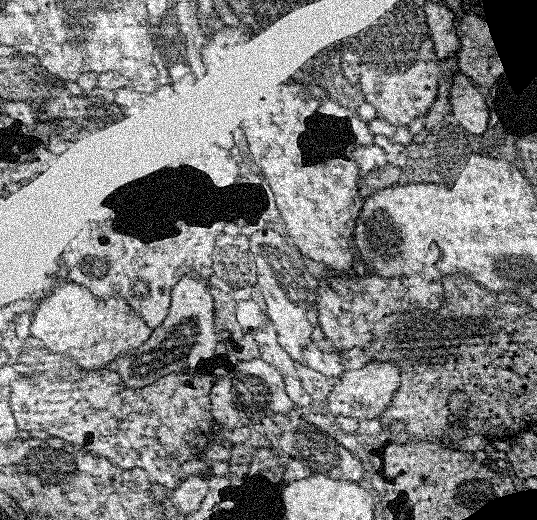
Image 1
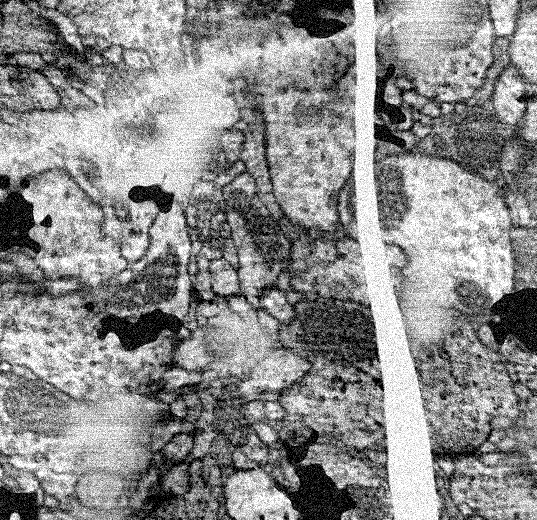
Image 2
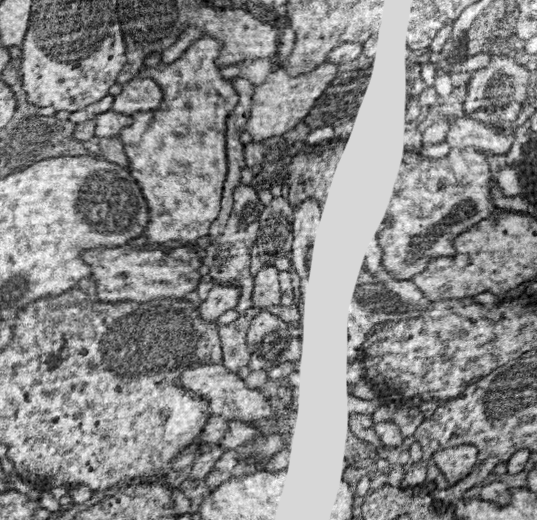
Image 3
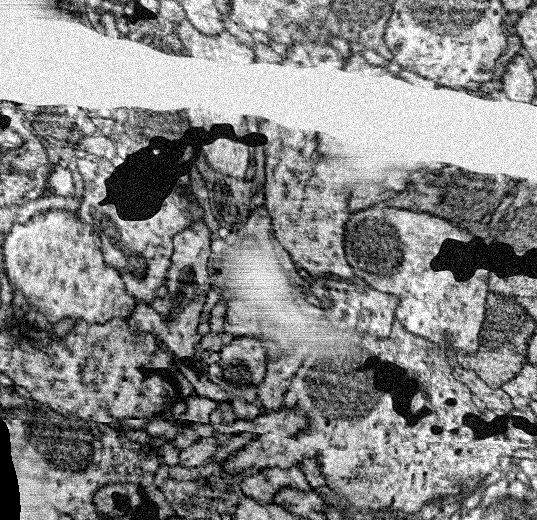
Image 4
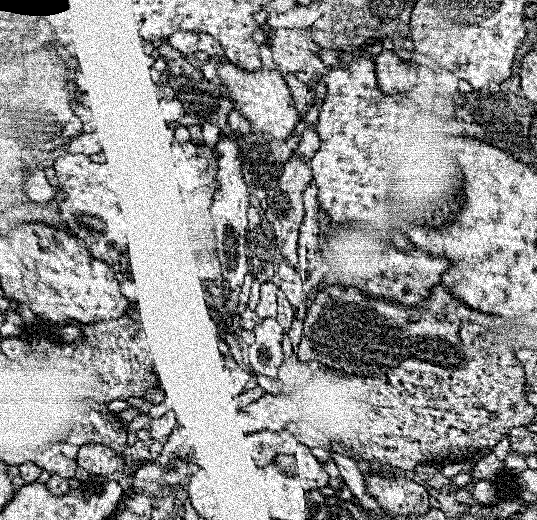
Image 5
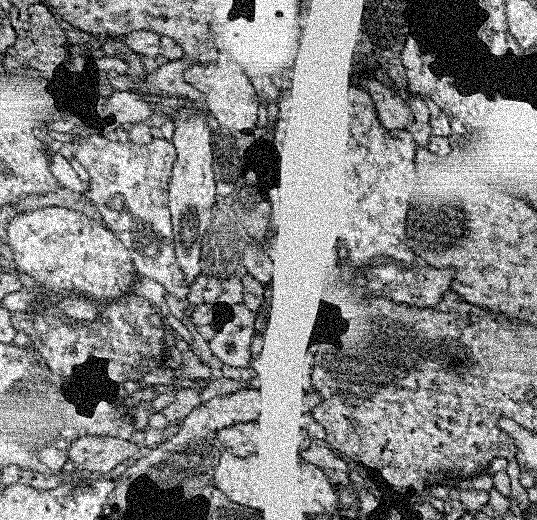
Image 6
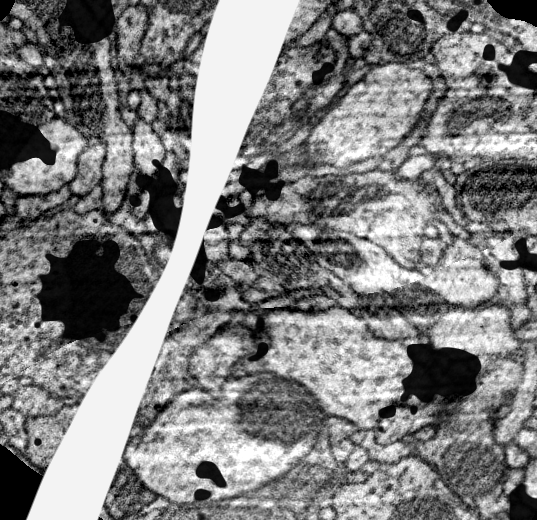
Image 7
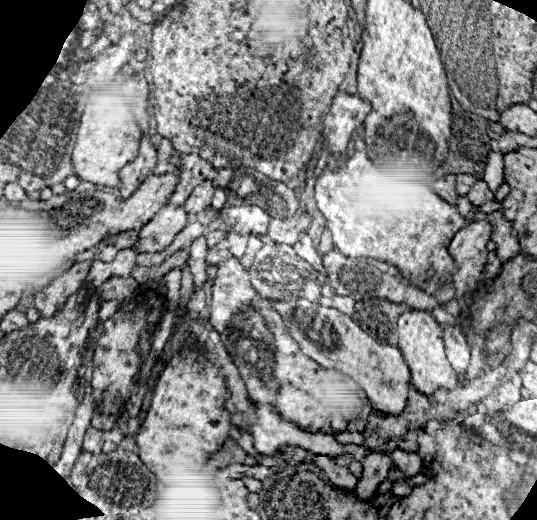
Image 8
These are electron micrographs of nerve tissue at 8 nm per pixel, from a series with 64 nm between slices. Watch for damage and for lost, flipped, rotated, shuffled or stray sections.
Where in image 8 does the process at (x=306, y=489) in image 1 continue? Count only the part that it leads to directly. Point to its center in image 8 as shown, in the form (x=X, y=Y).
(x=107, y=139)

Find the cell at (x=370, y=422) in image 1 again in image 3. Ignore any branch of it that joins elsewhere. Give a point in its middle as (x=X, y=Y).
(x=216, y=427)

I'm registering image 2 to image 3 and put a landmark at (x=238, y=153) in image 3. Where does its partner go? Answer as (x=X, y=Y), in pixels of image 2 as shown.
(x=253, y=138)

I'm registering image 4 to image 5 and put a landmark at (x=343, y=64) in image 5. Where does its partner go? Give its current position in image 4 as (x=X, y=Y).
(x=307, y=60)

